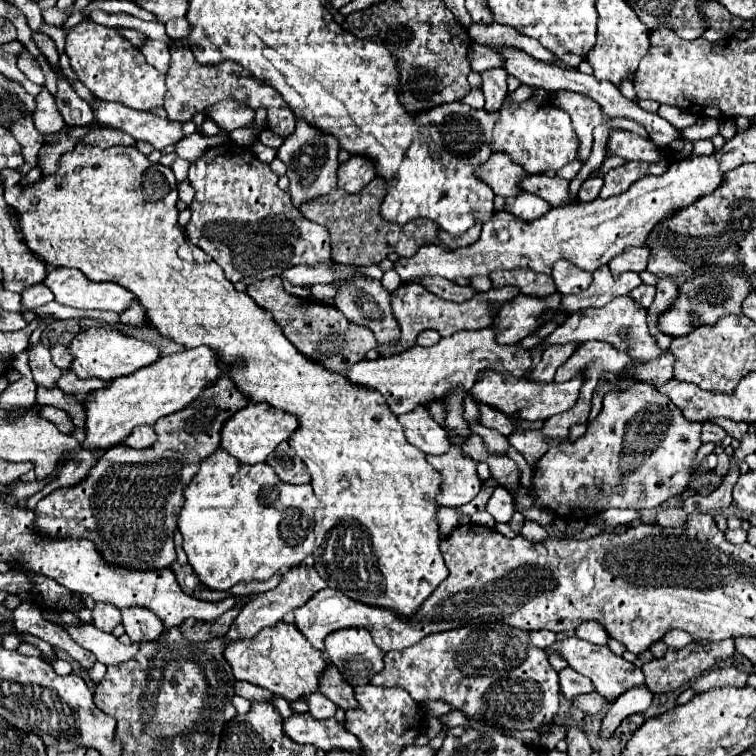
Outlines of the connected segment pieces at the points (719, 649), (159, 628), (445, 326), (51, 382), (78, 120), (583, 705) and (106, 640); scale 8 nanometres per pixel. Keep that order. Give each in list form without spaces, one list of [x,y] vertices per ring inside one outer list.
[[[725,639],[725,641],[719,641],[719,643],[689,643],[687,647],[675,651],[675,649],[669,649],[665,653],[663,659],[653,659],[649,663],[643,663],[641,671],[645,675],[645,683],[647,687],[653,691],[653,693],[661,693],[661,691],[673,691],[677,687],[681,687],[683,683],[699,677],[703,671],[711,669],[713,665],[721,663],[721,661],[727,661],[729,657],[735,655],[735,643],[733,639]]]
[[[131,607],[131,611],[121,611],[123,613],[123,627],[125,633],[131,637],[131,643],[141,643],[141,641],[157,641],[161,633],[165,631],[163,623],[151,611],[143,611],[141,607]]]
[[[401,283],[391,293],[391,309],[393,309],[393,315],[397,317],[397,323],[399,323],[399,329],[401,329],[401,339],[399,339],[397,345],[377,345],[377,351],[383,357],[391,357],[395,353],[407,351],[409,347],[413,347],[417,343],[419,333],[423,333],[425,329],[435,329],[435,331],[441,333],[441,337],[449,337],[455,331],[489,327],[491,315],[495,315],[489,305],[495,303],[497,307],[501,307],[507,299],[513,299],[515,295],[519,295],[517,287],[499,287],[499,289],[489,289],[487,293],[479,293],[477,297],[473,297],[465,303],[453,303],[453,301],[445,301],[445,299],[437,297],[435,293],[427,291],[421,283]]]
[[[37,345],[33,351],[29,351],[29,365],[37,385],[47,389],[57,387],[57,381],[63,375],[63,371],[51,363],[51,355],[45,345]]]
[[[59,71],[57,73],[57,93],[55,93],[55,101],[59,113],[63,115],[63,119],[68,126],[87,126],[94,121],[94,115],[89,103],[85,99],[81,99],[73,87],[67,83],[67,79],[61,77]]]
[[[591,691],[591,693],[587,693],[587,695],[579,695],[579,697],[573,701],[573,705],[575,705],[577,709],[587,711],[589,715],[595,715],[595,713],[603,711],[603,707],[605,707],[607,703],[609,703],[609,701],[607,701],[601,693],[597,693],[597,691]]]
[[[83,623],[81,627],[67,625],[67,631],[71,633],[75,643],[89,649],[97,657],[97,661],[101,661],[103,665],[127,663],[139,653],[137,645],[123,645],[123,643],[119,643],[117,637],[113,637],[105,631],[99,631],[91,623]]]

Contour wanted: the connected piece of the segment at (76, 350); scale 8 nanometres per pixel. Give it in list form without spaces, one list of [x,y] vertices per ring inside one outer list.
[[[109,325],[91,327],[91,329],[85,329],[85,331],[77,333],[67,349],[73,357],[69,371],[79,375],[79,379],[97,377],[97,379],[109,381],[109,379],[115,379],[115,377],[131,375],[137,369],[147,367],[147,365],[155,363],[155,359],[159,359],[159,351],[157,351],[155,345],[139,341],[135,337],[125,337],[119,329],[109,327]]]

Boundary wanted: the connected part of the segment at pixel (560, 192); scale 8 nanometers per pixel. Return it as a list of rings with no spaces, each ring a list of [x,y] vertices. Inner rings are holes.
[[[529,175],[527,179],[523,179],[523,187],[525,187],[525,191],[539,195],[553,207],[579,203],[579,197],[571,197],[571,193],[569,193],[569,181],[565,181],[561,177]]]

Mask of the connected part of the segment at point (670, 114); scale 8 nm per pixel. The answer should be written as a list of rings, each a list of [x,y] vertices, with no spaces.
[[[661,105],[659,115],[663,115],[663,119],[667,119],[673,127],[679,127],[679,129],[691,127],[697,121],[695,115],[691,115],[687,111],[681,111],[679,107],[671,107],[671,105]]]

